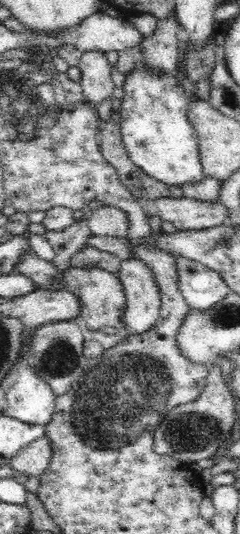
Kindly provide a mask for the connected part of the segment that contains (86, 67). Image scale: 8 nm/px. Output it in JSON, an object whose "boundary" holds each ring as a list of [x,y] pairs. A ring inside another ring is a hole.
{"boundary":[[[105,51],[82,52],[78,67],[81,72],[80,84],[89,102],[96,105],[104,99],[111,99],[115,84],[111,80],[112,66],[105,56]]]}

